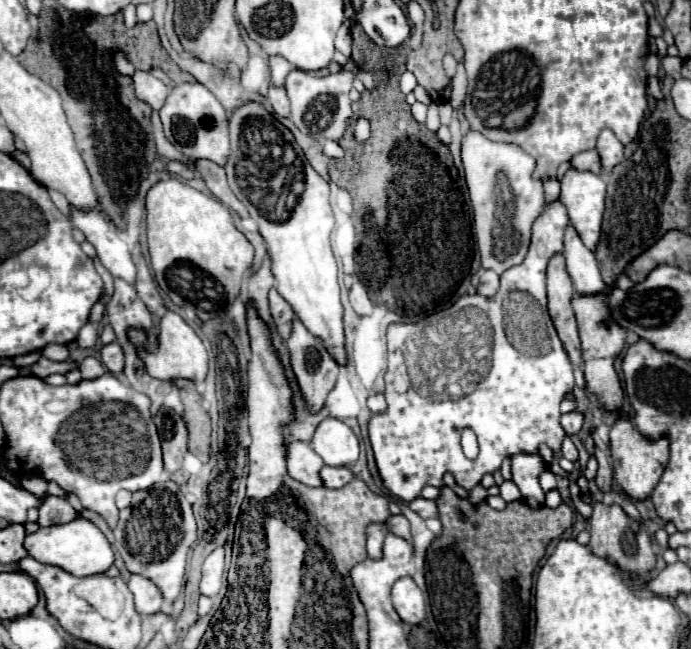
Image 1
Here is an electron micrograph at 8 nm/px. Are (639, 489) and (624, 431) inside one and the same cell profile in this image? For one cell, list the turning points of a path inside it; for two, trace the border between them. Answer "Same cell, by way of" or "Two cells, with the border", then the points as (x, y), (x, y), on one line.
Same cell, by way of (633, 461)

